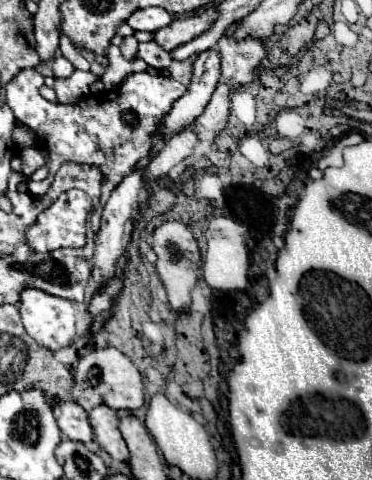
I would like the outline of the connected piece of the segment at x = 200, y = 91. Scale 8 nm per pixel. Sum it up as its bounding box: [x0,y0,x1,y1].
[150,50,220,158]

